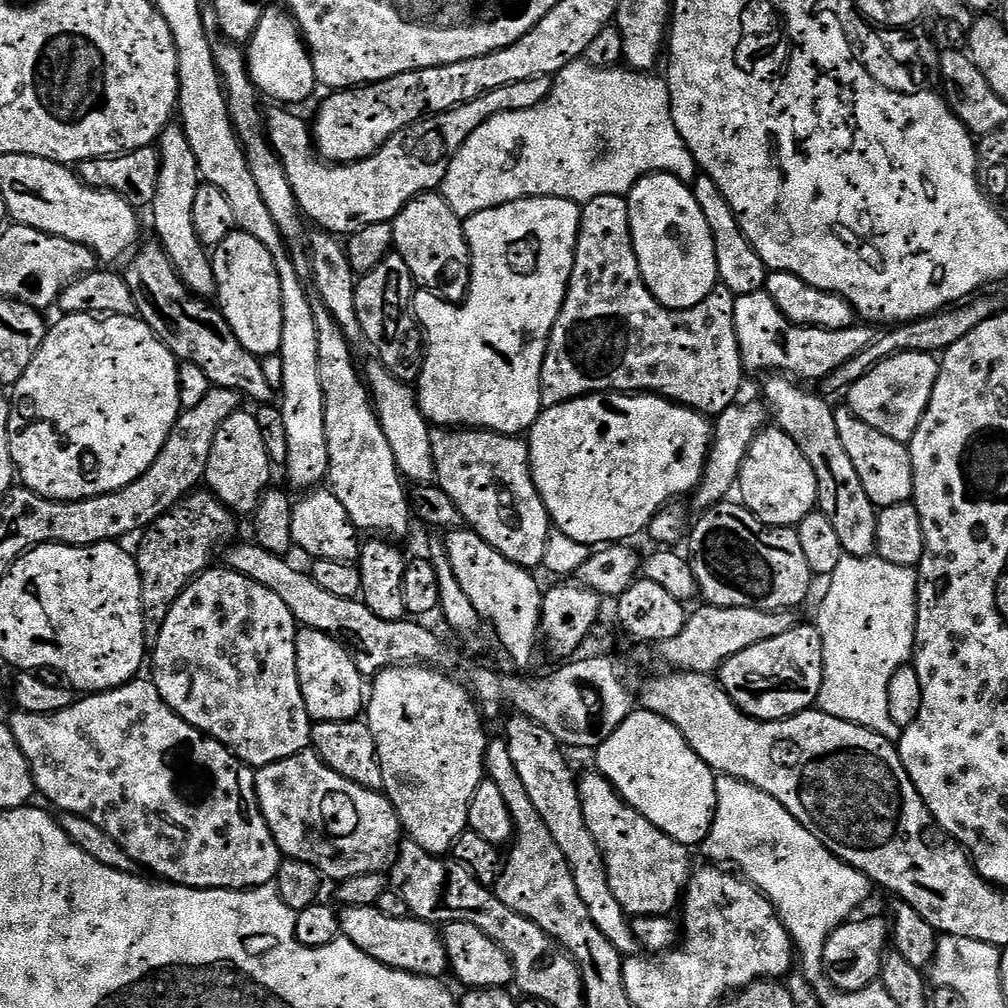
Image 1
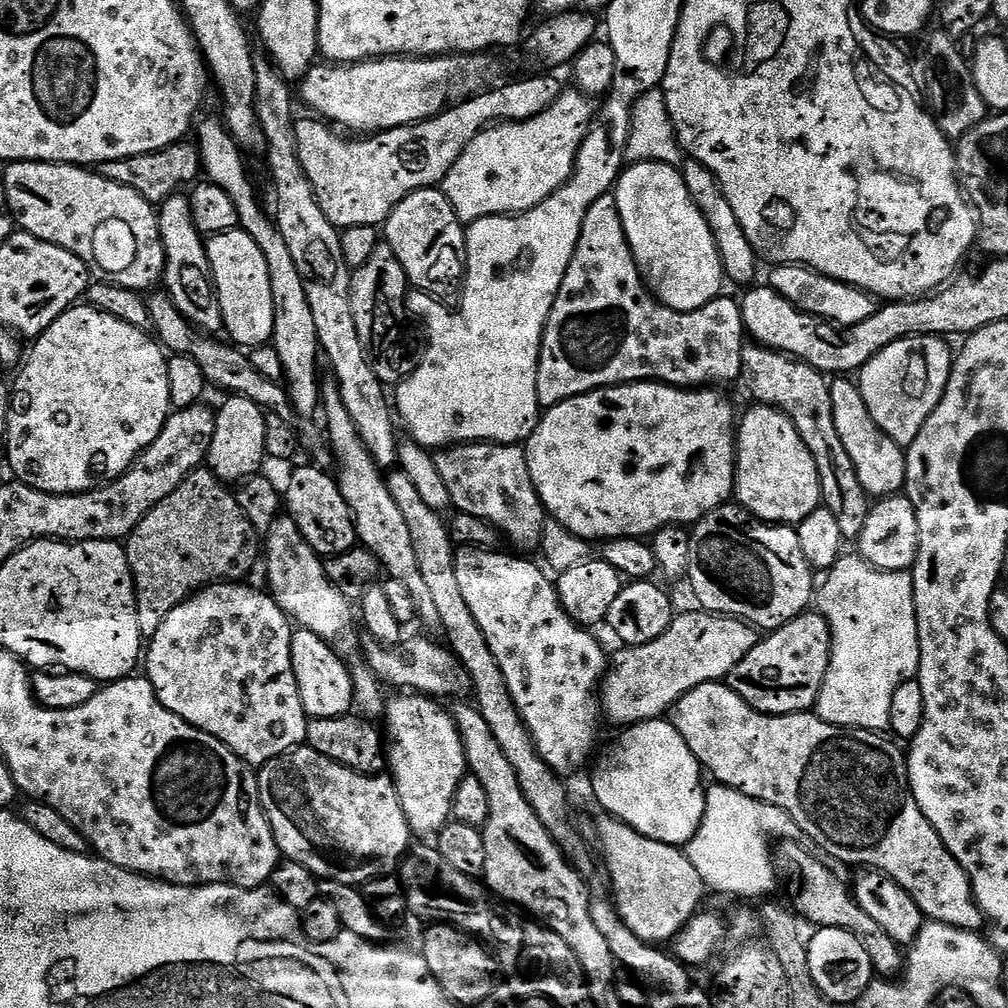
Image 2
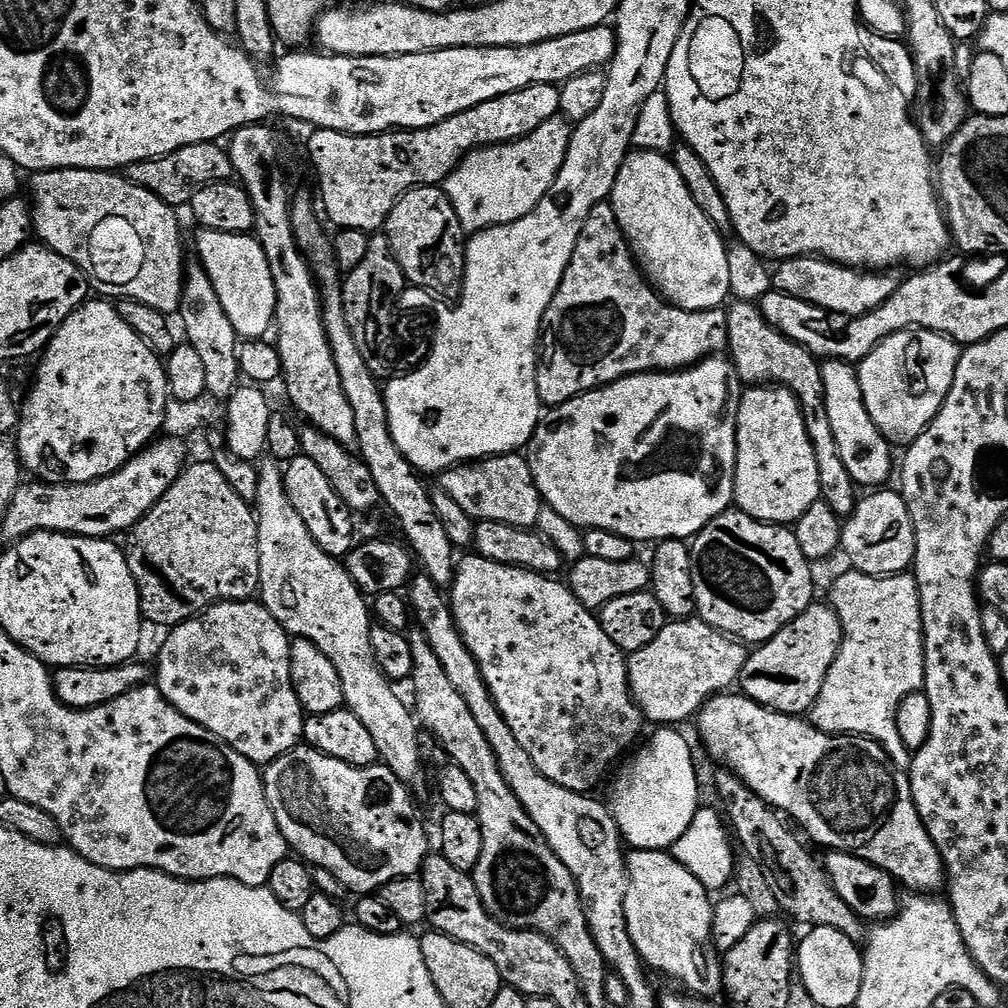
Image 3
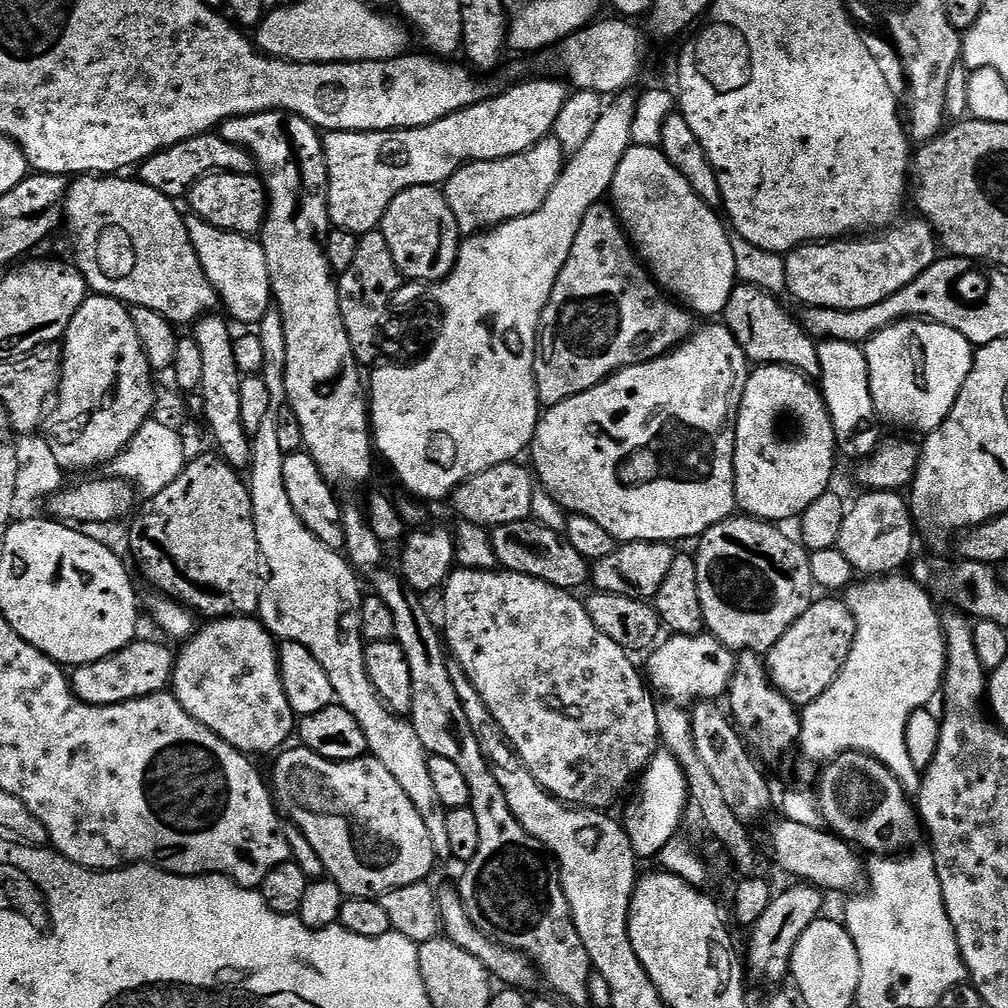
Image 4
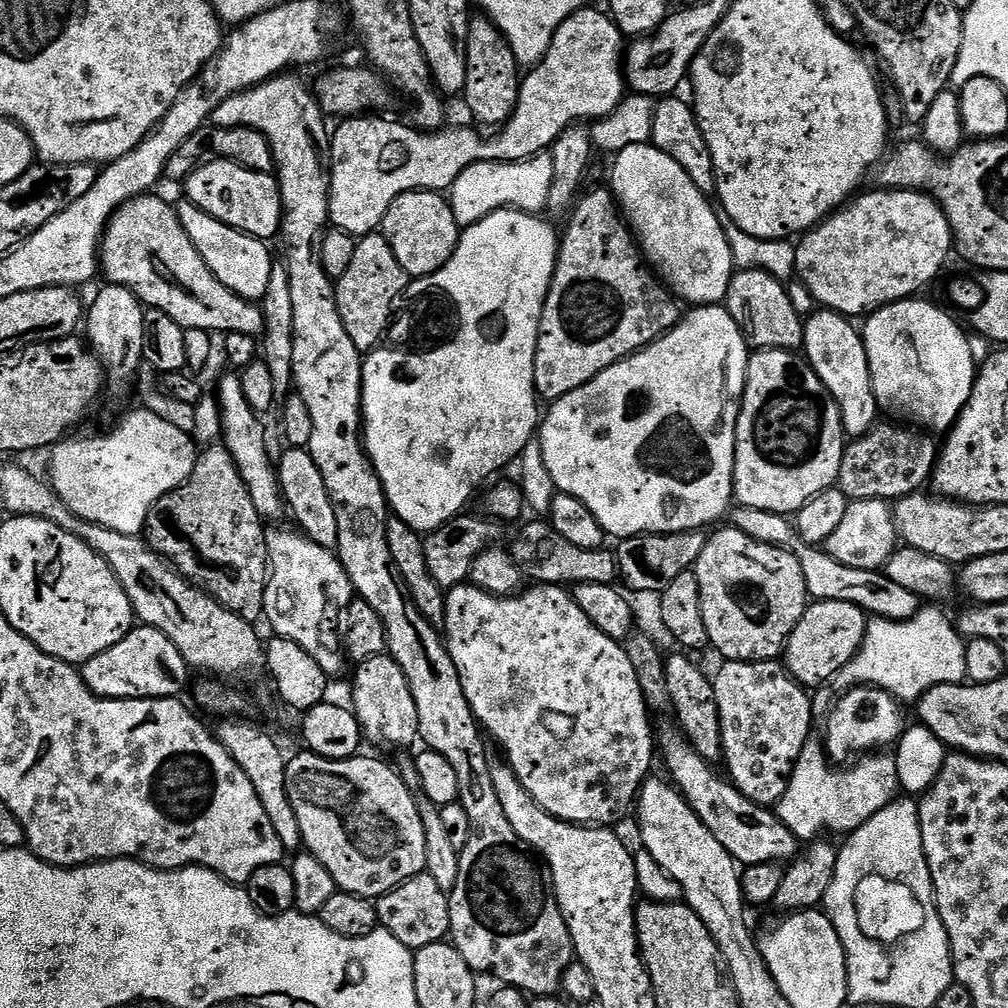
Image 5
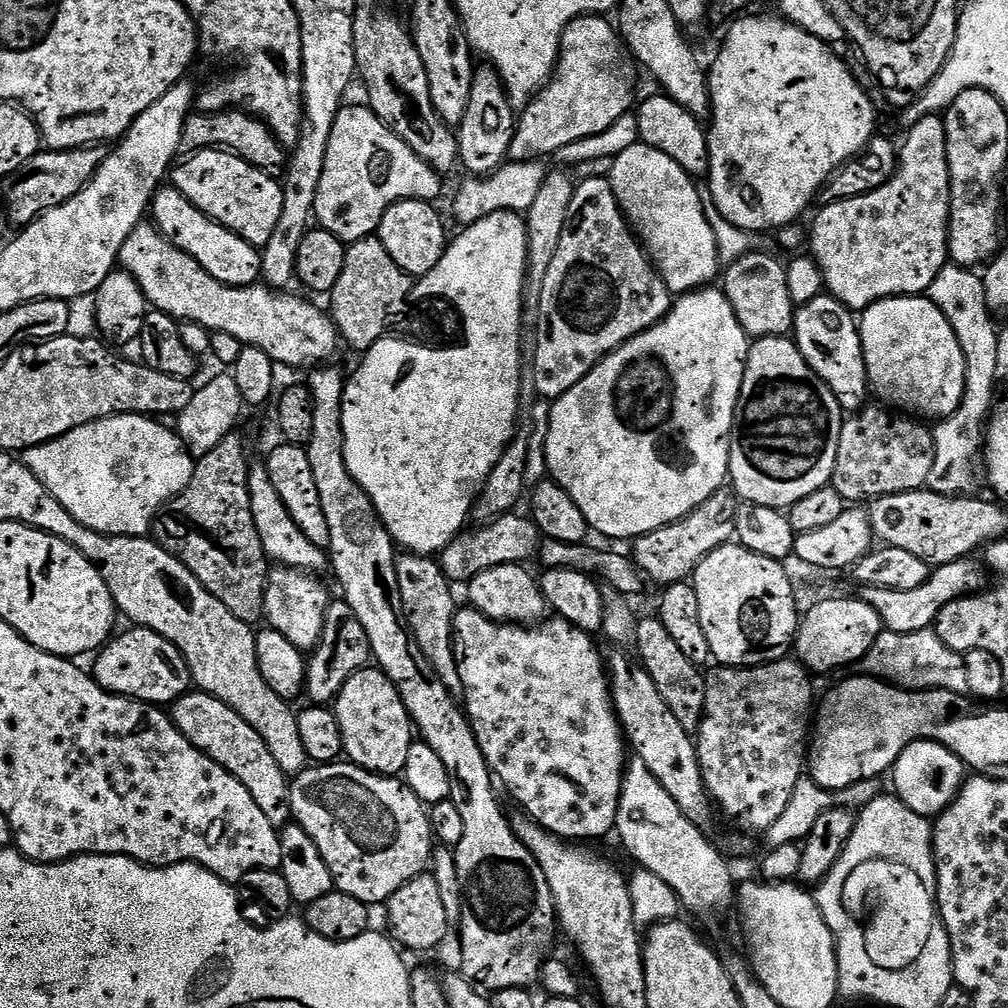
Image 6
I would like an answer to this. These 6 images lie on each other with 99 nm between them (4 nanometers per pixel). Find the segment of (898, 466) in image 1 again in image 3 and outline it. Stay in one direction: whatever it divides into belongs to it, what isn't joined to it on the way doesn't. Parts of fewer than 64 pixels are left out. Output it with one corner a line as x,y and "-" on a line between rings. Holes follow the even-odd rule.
824,360
820,369
822,370
822,382
826,386
826,415
830,417
830,426
834,430
834,442
838,442
838,454
842,457
842,463
846,465
846,470
850,470
850,478
864,490
876,490
881,486
887,485
884,483
892,476
892,452
894,452
894,448
893,445
889,444
887,438
880,433
878,426
874,426
874,422
870,418
870,410
866,410
866,402
862,398
859,371
847,360

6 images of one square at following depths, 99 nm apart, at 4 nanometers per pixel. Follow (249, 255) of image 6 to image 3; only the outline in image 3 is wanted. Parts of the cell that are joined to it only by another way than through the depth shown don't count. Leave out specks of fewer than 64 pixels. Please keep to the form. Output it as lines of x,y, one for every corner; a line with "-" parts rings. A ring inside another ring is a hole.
197,231
196,252
206,274
218,290
218,299
230,326
234,326
237,337
258,340
273,331
276,318
276,287
270,274
270,262
255,235
226,234
225,232

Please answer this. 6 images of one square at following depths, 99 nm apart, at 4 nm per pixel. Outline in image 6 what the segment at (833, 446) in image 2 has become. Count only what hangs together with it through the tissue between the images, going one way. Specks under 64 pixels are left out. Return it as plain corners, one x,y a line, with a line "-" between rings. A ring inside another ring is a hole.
753,250
738,262
727,265
722,272
722,291
736,315
739,331
752,340
771,336
788,336
793,331
796,314
786,286
786,264
771,256
768,250

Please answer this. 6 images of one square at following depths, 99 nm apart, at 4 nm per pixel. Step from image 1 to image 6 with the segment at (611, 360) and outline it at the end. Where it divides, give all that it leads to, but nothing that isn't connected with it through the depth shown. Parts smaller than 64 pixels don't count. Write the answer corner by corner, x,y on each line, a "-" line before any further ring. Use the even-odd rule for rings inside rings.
603,176
581,179
576,186
574,202
570,202
570,218
566,218
566,230
562,230
562,242
558,242
558,251
554,253
554,262
550,262
550,270
546,274
546,282
542,286
542,294
540,295
540,311
538,313
540,325
536,328
536,373
534,373
537,393
545,401
557,400
562,394
566,394
566,390
578,386
578,382
582,382
582,378
586,378
586,374
590,374
590,370
594,370
594,366
605,360
613,350
620,348
630,338
652,328
659,320
663,320
668,311
672,309
673,303
673,293
668,291
660,273
652,267
652,261
648,259
640,241
636,239
632,229
628,227
628,221
624,219
624,213
620,211
618,202
614,198
612,184

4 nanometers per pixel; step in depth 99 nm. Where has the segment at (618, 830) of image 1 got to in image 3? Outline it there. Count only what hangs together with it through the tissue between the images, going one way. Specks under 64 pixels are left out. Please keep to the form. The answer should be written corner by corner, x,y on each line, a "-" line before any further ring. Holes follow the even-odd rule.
632,850
626,856
628,862
628,889
626,890
626,926
640,959
653,973
661,972
672,980
677,980
685,993
697,998
716,998
724,987
724,974
719,967
708,968
708,956
700,952
700,947
709,943
712,935
713,897
708,889
686,870
667,851

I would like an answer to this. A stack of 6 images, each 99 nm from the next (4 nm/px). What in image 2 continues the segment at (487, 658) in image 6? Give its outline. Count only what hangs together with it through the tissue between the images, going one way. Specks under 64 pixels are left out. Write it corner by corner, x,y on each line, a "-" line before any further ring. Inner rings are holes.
460,548
456,554
458,587
466,598
466,606
470,606
470,614
474,614
474,622
478,622
482,634
486,634
486,646
490,646
494,658
498,658
510,698
514,698
514,706
526,730
530,730
540,757
561,777
568,778
588,759
593,759
592,751
600,740
602,705
598,689
610,667
610,656
604,653
603,646
592,637
589,629
581,628
569,618
556,593
555,583
537,564
507,556
504,550

